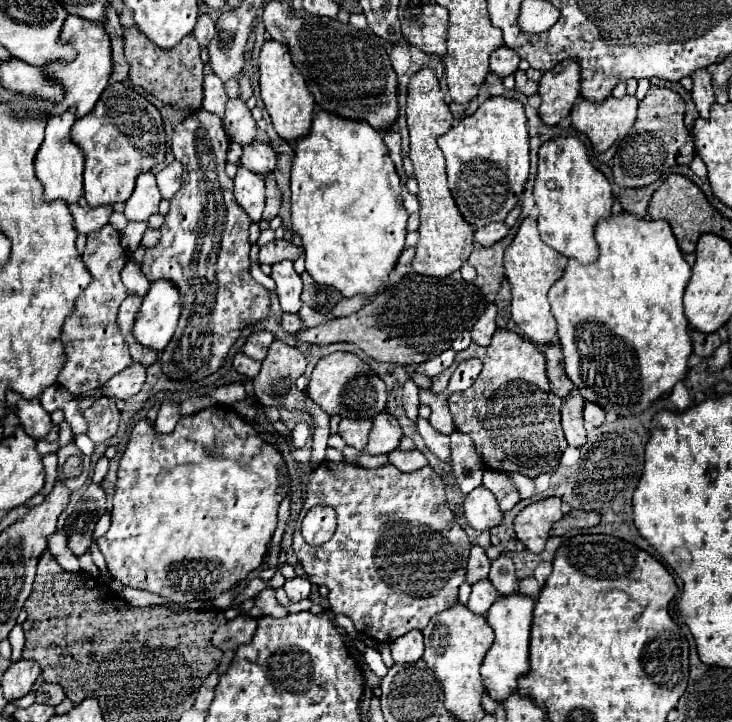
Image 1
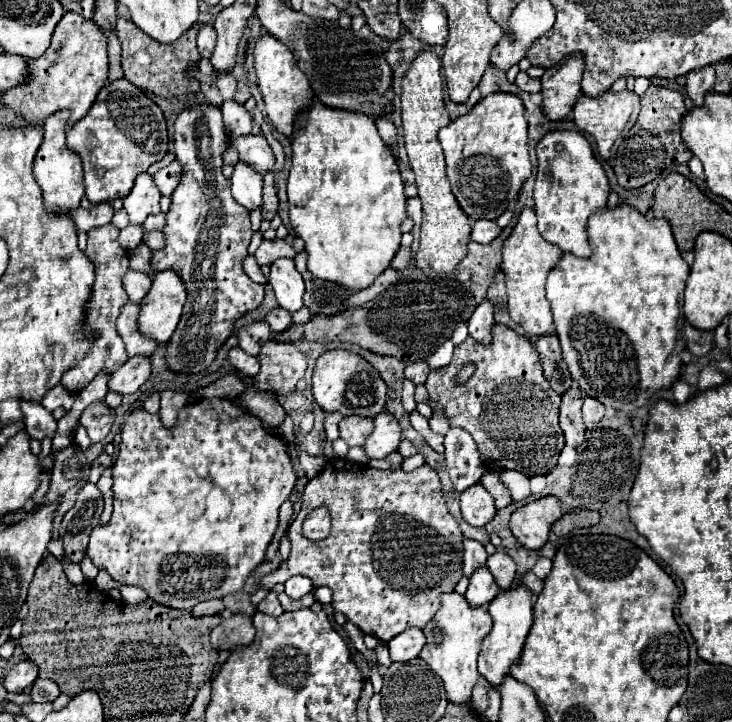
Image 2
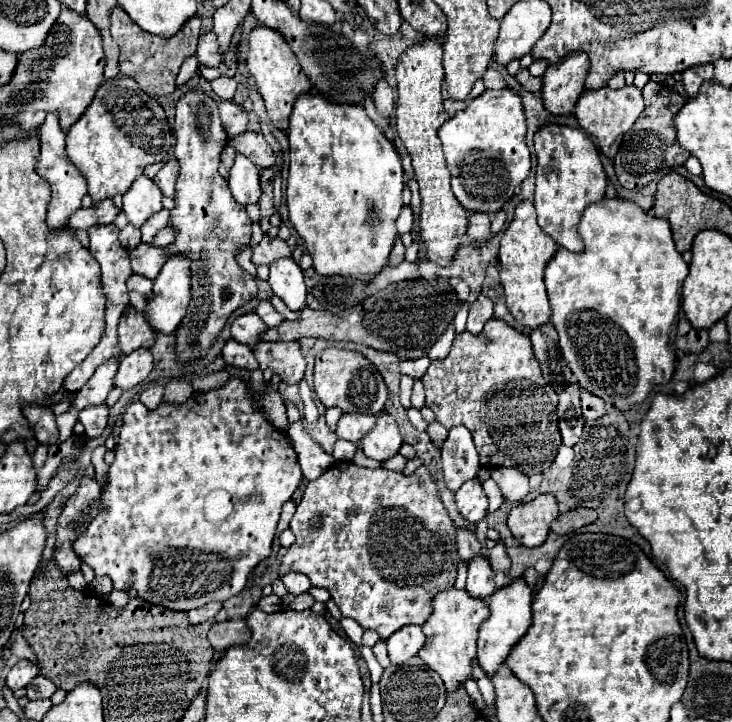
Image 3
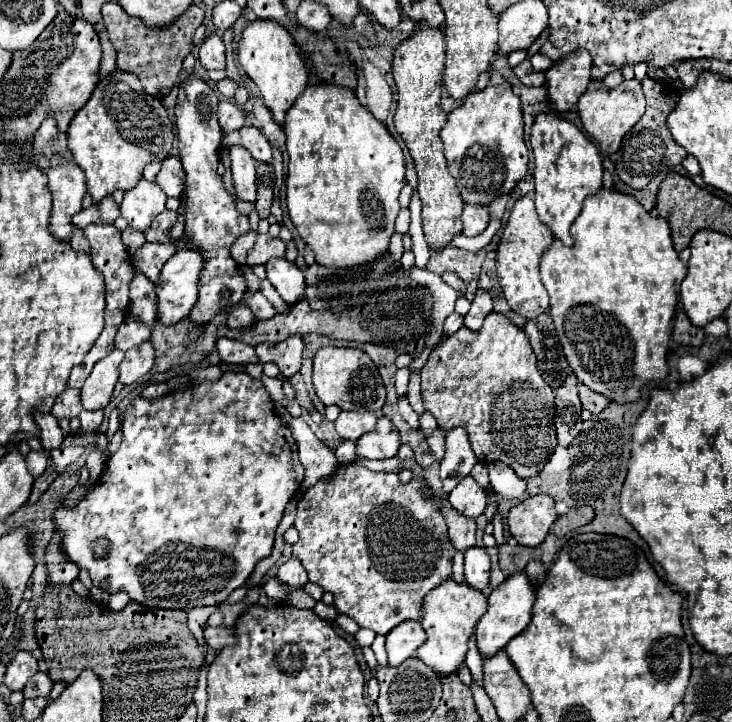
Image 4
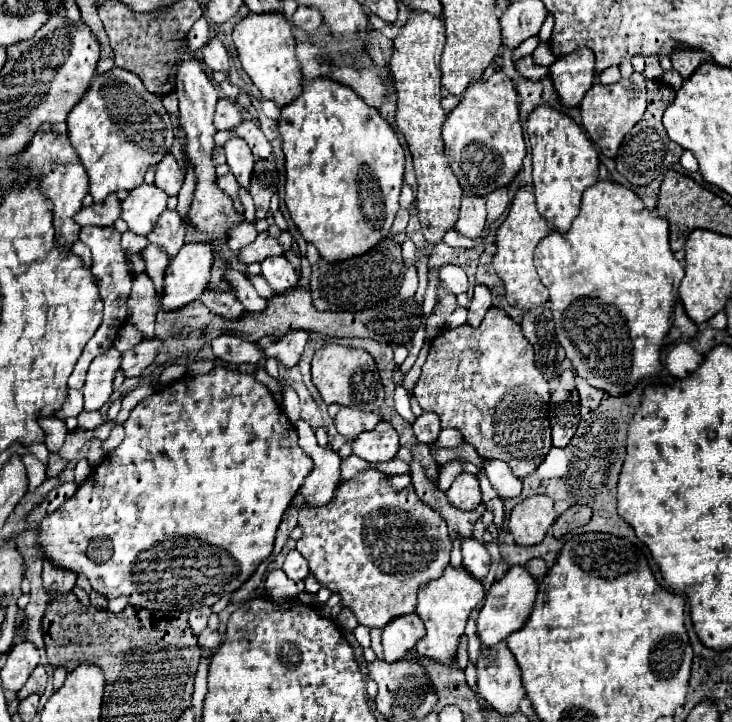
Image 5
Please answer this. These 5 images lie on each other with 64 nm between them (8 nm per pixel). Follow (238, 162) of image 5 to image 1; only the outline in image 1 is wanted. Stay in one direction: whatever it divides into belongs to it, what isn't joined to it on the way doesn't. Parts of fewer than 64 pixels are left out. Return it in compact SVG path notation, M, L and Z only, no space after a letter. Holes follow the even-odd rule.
M244 166L238 168L234 178L234 198L246 210L252 222L262 220L264 210L264 176L258 176Z

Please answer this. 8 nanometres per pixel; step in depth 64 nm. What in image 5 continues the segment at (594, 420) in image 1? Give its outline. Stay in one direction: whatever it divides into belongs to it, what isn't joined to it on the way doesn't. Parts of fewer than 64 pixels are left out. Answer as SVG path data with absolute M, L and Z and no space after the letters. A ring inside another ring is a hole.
M576 378L576 388L578 388L578 394L580 394L580 404L590 408L590 410L594 410L600 404L600 400L606 396L606 392L592 388L586 380L580 380L580 378Z

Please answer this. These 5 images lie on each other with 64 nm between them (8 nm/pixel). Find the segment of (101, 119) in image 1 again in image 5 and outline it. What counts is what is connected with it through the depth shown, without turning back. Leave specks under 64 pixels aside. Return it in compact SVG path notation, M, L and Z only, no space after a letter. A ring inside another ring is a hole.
M122 68L96 74L80 104L68 114L68 136L76 148L88 176L94 202L124 188L134 190L144 182L150 166L158 164L174 140L170 114L156 94L150 94L142 80Z

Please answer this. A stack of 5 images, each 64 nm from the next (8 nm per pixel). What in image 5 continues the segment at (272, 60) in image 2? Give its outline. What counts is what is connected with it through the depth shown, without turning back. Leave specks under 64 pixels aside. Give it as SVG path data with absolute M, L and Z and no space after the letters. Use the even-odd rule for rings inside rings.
M282 12L248 14L232 30L232 40L244 72L250 76L264 98L270 98L278 106L284 106L302 92L302 74L294 54L296 40L292 36L292 24L284 18Z

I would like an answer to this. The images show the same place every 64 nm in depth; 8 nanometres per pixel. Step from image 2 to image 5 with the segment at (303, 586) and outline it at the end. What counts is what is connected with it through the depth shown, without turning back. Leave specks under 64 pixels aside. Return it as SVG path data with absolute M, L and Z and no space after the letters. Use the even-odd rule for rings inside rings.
M296 548L286 554L286 562L284 562L282 570L286 572L288 578L292 578L292 580L296 580L296 582L298 582L298 580L304 580L304 578L308 576L308 572L310 572L308 560L304 560L304 558L300 556L300 552L296 552Z

